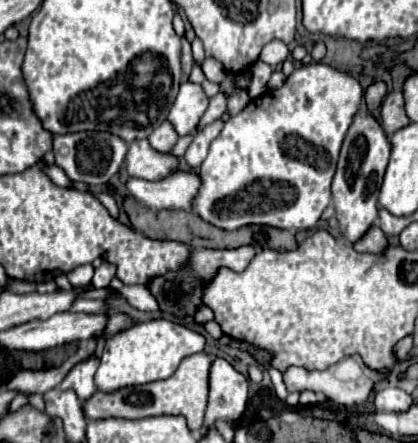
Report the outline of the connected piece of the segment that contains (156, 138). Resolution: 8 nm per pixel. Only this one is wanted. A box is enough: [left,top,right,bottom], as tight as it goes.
[149,122,177,152]

